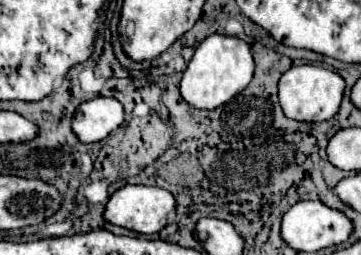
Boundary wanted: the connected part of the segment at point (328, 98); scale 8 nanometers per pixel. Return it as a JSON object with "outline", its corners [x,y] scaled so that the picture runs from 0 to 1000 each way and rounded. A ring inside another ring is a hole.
{"outline":[[[817,259],[801,267],[778,314],[773,314],[773,408],[795,463],[828,471],[828,478],[895,478],[911,471],[945,408],[956,353],[956,314],[906,267],[884,259]]]}

